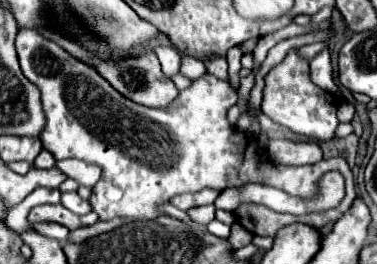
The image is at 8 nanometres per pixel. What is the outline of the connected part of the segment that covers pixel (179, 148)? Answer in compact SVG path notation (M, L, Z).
M20 28L16 36L16 52L20 56L20 68L24 76L36 84L42 92L42 106L46 114L46 128L40 136L44 148L52 152L56 160L64 158L78 158L86 164L94 164L102 168L102 178L92 190L90 204L94 212L100 216L100 220L112 220L116 216L124 216L128 220L152 220L160 212L156 210L156 204L170 200L176 194L182 192L198 192L202 188L212 190L226 190L226 188L240 188L248 182L256 184L270 184L274 188L292 188L292 196L312 196L316 194L316 182L318 178L328 170L338 170L346 180L346 196L342 202L332 208L330 212L322 214L306 214L306 216L292 216L292 214L280 214L266 206L254 206L254 204L242 204L242 208L236 210L238 224L244 226L248 232L258 236L276 236L276 232L288 224L302 222L316 226L318 230L326 228L328 224L336 222L346 214L346 210L354 202L354 176L344 158L328 158L322 162L316 162L312 166L282 166L272 164L264 158L264 152L260 148L260 142L252 134L242 134L232 126L226 118L228 108L232 106L232 88L228 82L218 80L212 74L204 74L202 78L194 80L190 88L182 90L180 96L170 104L170 108L146 108L140 106L128 98L124 98L120 92L116 92L94 68L82 64L74 56L70 56L62 46L56 42L44 38L40 32L34 32L34 28Z

